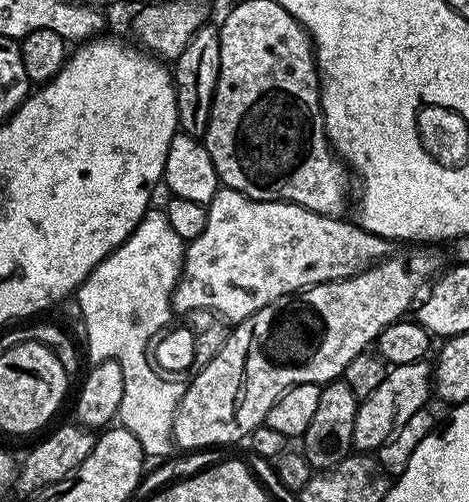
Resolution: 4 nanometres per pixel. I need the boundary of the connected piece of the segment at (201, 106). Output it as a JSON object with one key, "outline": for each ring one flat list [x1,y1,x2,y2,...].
{"outline":[[205,23,187,43,186,49,174,61,173,83,176,87,177,126,185,134,203,138,212,114,213,95,217,89,218,69,221,68,221,37,217,24]]}

